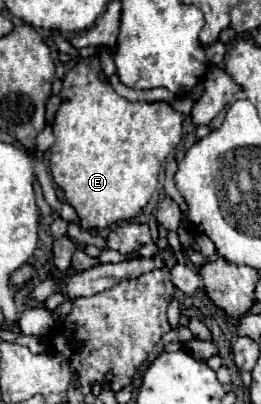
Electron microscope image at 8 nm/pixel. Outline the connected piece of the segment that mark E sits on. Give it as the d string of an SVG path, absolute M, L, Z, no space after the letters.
M98 57L82 59L70 69L62 79L62 105L52 125L56 143L50 149L50 171L54 183L64 191L66 203L76 209L82 229L106 229L116 221L134 219L156 191L162 161L182 139L182 115L178 111L168 103L130 103L116 95L108 83L100 81L98 71Z

